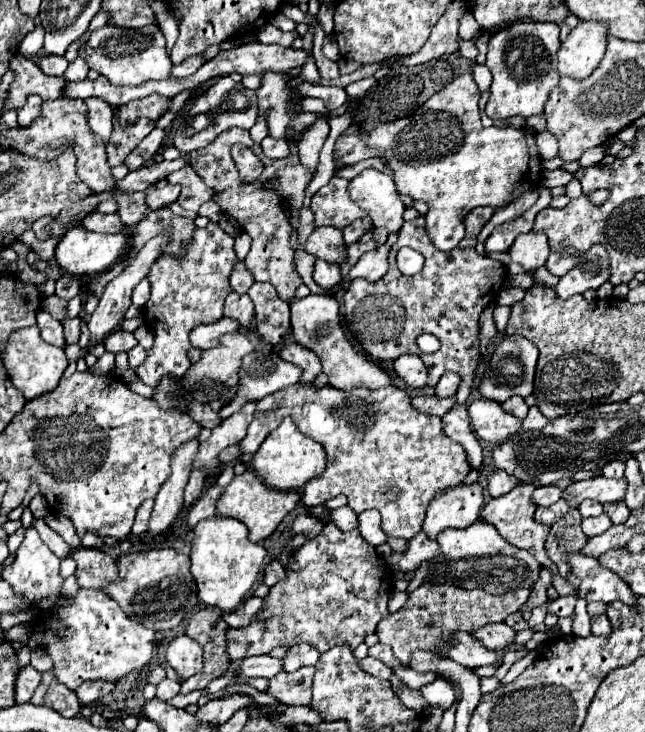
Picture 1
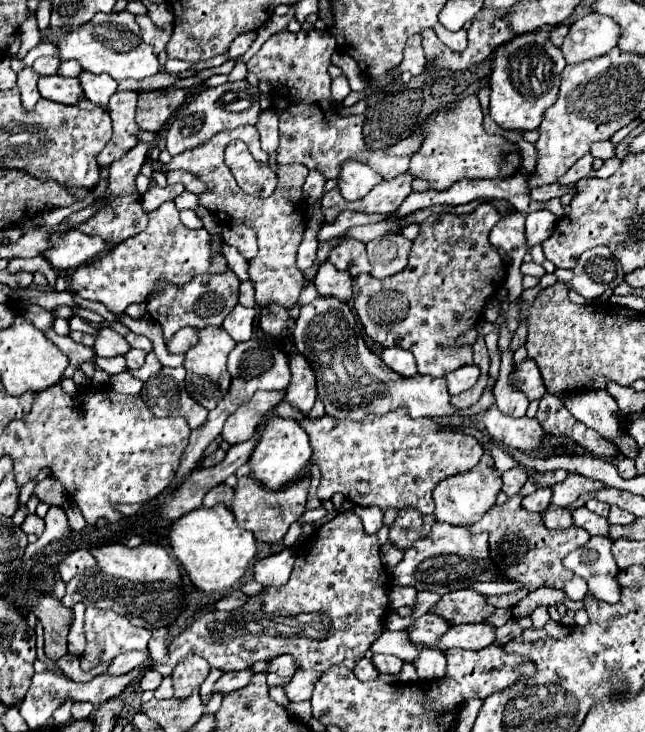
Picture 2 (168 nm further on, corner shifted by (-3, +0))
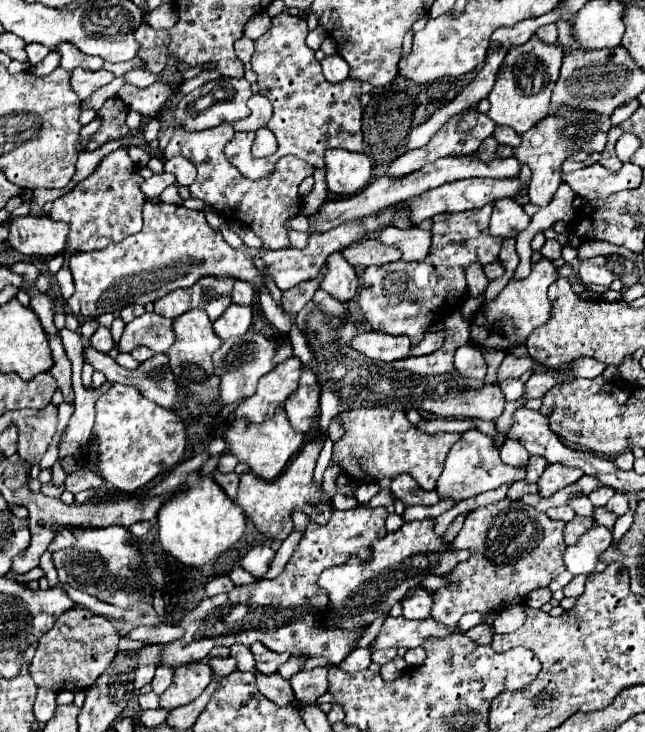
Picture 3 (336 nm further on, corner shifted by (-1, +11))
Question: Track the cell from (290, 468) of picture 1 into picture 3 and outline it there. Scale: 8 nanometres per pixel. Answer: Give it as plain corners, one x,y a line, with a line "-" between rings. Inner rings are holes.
278,407
276,413
272,417
266,417
262,423
232,421
230,427
226,429
226,441
228,441
230,453
234,453
238,457
238,461
248,463
250,469
258,477
272,481
274,477
278,477
282,473
282,469
286,467
290,457
302,449
304,435
294,431
294,427
290,425
290,421
286,417
286,411
282,407

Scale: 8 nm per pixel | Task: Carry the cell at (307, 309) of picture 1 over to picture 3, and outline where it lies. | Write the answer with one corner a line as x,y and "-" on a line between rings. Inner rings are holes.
318,305
306,317
306,341
314,351
318,365
318,383
320,383
320,427
328,427
330,419
336,413
346,409
360,407
386,407
390,411
428,411
440,417
472,417
494,421
504,411
504,395
498,385
488,385
478,379
460,377
454,371
454,349
458,345
468,343
470,339
470,321
460,313
454,313
446,319
448,329
454,331
452,337
446,339
444,347
424,355
424,357
406,357
394,361
394,369
382,369
378,361
370,361
358,353
350,341
356,337
358,327
356,319
346,313
344,317
330,317

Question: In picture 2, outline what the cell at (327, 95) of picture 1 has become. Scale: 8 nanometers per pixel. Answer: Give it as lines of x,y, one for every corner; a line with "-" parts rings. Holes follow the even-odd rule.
346,76
334,78
334,80
332,80
332,98
334,98
336,102
342,102
348,94
350,94
350,86
348,86

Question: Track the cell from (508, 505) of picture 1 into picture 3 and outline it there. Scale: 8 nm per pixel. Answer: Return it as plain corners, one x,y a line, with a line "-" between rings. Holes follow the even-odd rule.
502,499
474,509
454,539
454,549
470,549
472,555
450,573
452,585
432,593
432,619
444,625
458,625
458,619
468,611
498,613
524,603
534,589
548,587
566,569
562,561
562,549
566,549
564,527
564,521
554,521
522,501

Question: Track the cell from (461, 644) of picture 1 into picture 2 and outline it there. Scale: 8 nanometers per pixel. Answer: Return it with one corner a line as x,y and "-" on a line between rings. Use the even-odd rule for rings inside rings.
424,614
412,620
412,624
406,628
410,640
418,646
434,646
446,630
448,630
446,620
436,614

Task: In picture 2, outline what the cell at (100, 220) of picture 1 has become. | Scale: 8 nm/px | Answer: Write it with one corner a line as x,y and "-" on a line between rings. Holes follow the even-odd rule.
140,142
138,146
134,146
128,154
124,154
118,164
110,164
108,168
108,188
104,190
102,196
98,196
98,200
104,200
104,204
100,204
100,212
96,212
96,216
88,218
84,224
76,224
76,230
88,234
88,236
100,236
102,240
106,240
108,246
116,246
136,234
140,234
146,224
148,224
148,216
140,206
140,194
136,190
136,176
140,172
140,166
146,160
146,152
148,152
150,144

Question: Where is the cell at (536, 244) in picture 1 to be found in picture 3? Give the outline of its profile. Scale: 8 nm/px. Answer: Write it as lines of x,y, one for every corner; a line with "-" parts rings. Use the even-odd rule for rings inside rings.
562,109
558,117
550,117
550,121
540,121
534,129
522,135
522,143
514,147
514,157
522,163
528,163
532,169
532,181
528,187
528,197
532,205
546,207
550,205
558,185
560,185
560,167
566,157
576,151
602,151
606,147
606,135
610,129
610,117
602,117
598,113
578,113
578,109

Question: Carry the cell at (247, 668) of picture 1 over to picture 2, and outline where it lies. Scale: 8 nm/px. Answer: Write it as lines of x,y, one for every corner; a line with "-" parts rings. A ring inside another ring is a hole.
250,668
240,670
240,672
224,672
224,674
220,676
220,680
214,684
214,688
212,688
210,694
212,694
212,696
214,696
214,694
226,696
226,694
238,690
238,688
244,688
244,684
248,684
250,678
252,678
252,670
250,670

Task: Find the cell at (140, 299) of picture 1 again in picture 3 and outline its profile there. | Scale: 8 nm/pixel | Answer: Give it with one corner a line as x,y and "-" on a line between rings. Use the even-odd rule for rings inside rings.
132,303
132,305
126,305
126,307
122,309
120,317
124,319
124,323
130,323
134,317
138,317
138,315
142,315
142,313
144,313
144,305
136,305
136,303

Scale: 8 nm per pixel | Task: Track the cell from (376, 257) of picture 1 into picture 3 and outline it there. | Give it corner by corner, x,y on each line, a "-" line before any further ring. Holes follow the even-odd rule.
384,227
378,229
372,237
374,241
396,247
402,253
402,261
422,261
430,247
430,231
422,231
420,227
398,229
398,227

